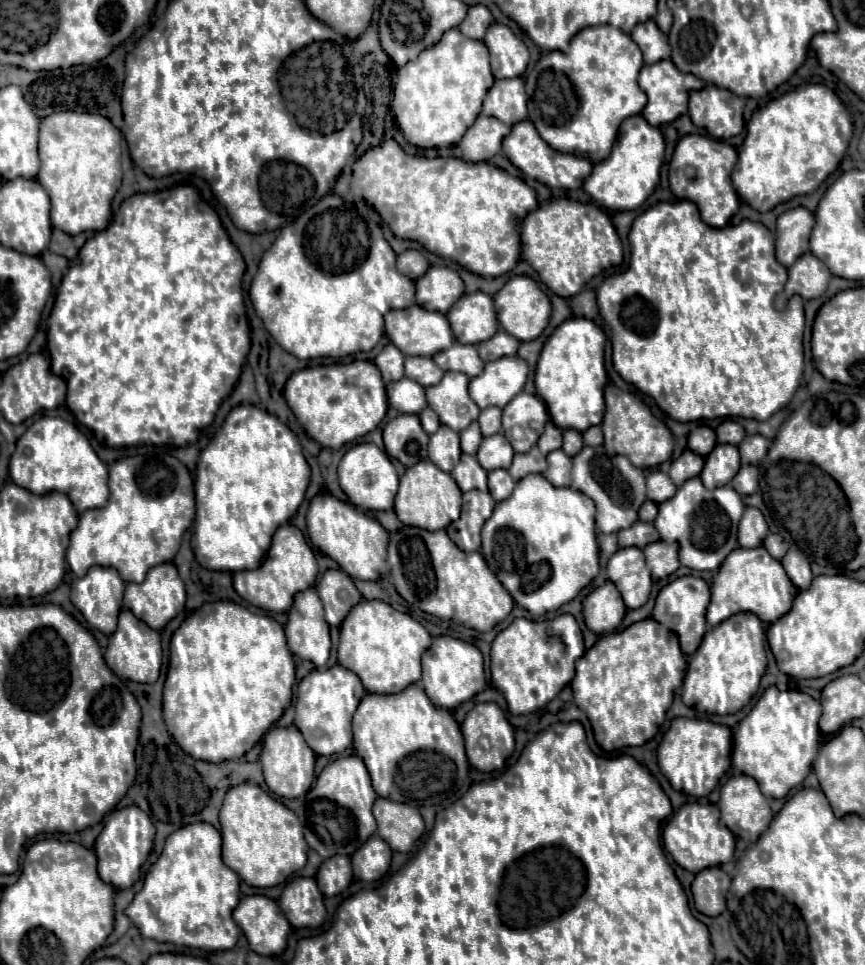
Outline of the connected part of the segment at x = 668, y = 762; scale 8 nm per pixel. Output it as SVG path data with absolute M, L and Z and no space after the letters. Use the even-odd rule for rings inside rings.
M675 718L665 732L657 760L661 772L667 776L671 786L689 796L707 796L719 784L719 778L731 766L731 730L723 724L695 718Z

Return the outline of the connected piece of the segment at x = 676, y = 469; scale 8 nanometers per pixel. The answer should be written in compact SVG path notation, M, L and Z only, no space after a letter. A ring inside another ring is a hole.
M687 448L677 460L673 460L669 476L677 486L681 486L685 480L699 476L701 470L703 470L703 464L705 464L705 460L699 454L693 454L693 450Z

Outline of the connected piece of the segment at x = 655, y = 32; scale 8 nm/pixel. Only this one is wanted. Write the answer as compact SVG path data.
M655 20L637 24L631 32L631 38L637 42L637 46L643 52L645 64L649 62L659 62L661 58L669 58L669 40L667 36L659 30Z

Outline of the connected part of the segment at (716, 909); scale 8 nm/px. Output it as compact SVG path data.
M719 866L701 870L691 884L695 908L707 916L719 916L725 910L725 894L729 884L731 878Z

